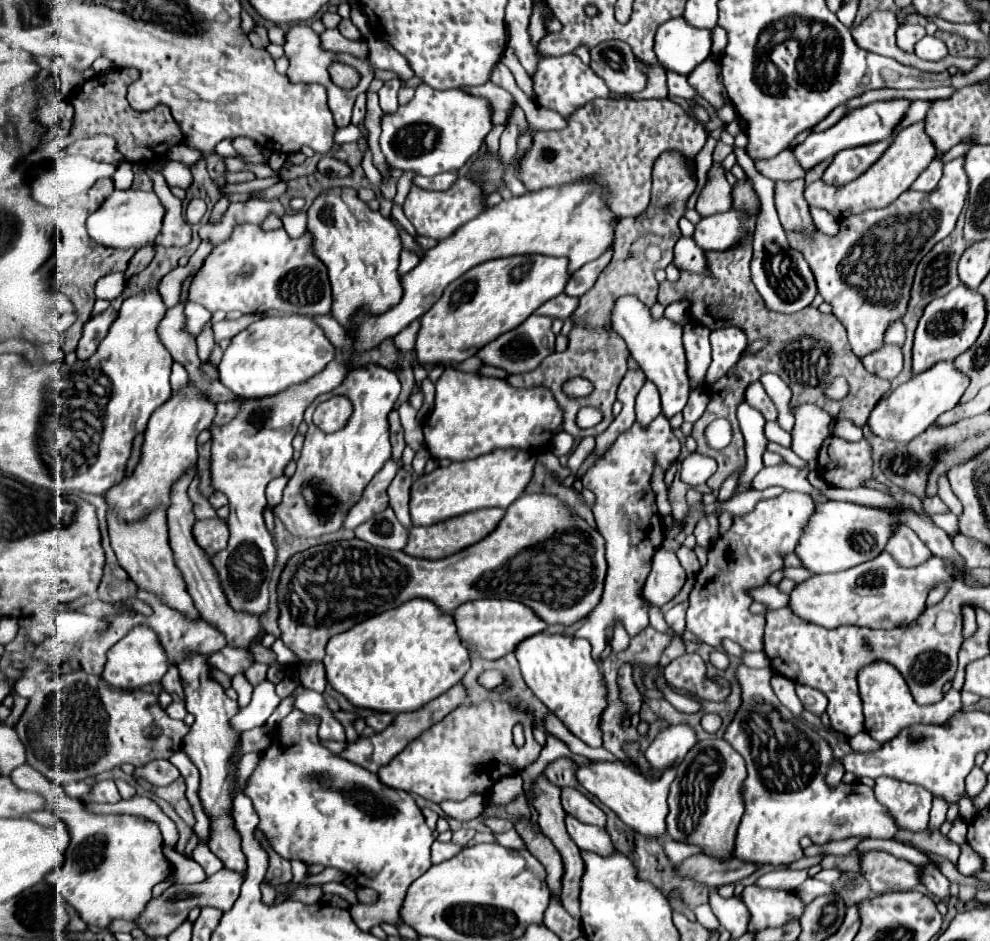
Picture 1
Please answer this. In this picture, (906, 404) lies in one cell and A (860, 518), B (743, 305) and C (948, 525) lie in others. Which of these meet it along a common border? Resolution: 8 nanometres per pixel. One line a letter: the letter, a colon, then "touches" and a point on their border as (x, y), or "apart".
A: apart
B: touches (876, 403)
C: apart

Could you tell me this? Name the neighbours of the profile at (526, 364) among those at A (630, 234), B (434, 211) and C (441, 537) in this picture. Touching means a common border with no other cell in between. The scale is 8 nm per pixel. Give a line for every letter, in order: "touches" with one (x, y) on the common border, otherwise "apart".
A: touches (532, 370)
B: apart
C: apart

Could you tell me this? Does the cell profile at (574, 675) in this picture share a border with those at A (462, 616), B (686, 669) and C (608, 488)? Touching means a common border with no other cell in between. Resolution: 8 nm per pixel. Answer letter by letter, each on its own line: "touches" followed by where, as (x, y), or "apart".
A: touches (526, 638)
B: apart
C: touches (589, 644)

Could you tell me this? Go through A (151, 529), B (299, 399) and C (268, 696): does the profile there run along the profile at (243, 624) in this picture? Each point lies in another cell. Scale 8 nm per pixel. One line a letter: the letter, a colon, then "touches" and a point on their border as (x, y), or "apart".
A: touches (178, 566)
B: touches (223, 593)
C: apart

